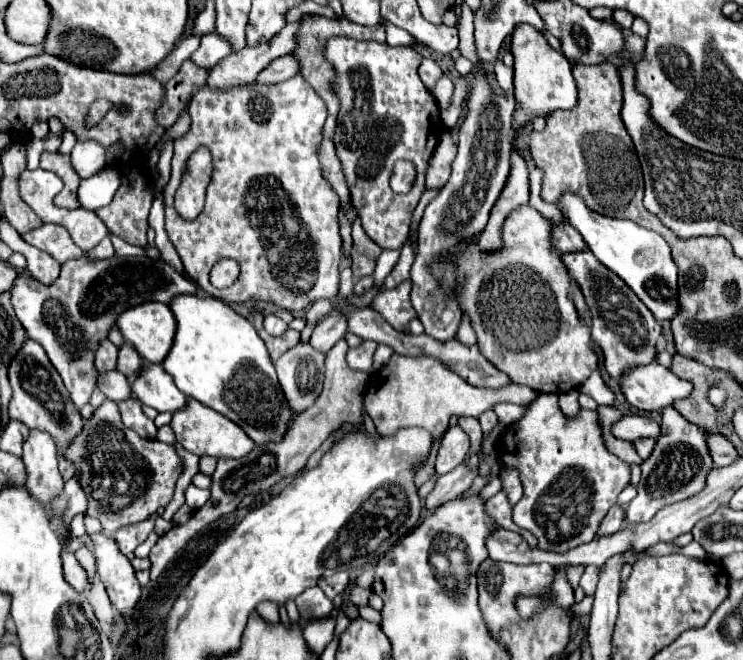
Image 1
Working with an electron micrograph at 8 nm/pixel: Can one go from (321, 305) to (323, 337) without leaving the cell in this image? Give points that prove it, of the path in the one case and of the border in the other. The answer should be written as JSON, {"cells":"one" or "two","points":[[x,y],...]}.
{"cells":"two","points":[[317,324],[318,322],[320,322],[320,320],[322,320],[322,318],[328,316],[328,314],[334,308]]}

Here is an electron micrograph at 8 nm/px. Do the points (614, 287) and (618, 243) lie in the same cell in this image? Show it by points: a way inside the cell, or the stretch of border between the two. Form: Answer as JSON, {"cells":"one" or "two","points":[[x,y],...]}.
{"cells":"two","points":[[589,251],[592,251],[592,254],[610,272],[619,276],[634,291],[634,294],[650,309],[650,312],[652,312],[657,320]]}

